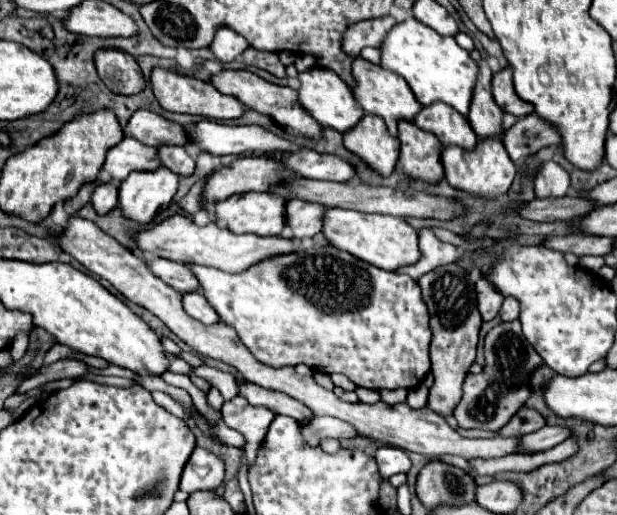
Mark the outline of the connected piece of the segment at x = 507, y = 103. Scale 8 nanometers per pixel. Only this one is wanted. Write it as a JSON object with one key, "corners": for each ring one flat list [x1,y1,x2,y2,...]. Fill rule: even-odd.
{"corners":[[506,66,504,70,500,70,498,74,494,74,492,78,492,96,496,100,496,104,514,116,528,116,534,112,532,104,518,100,516,92,514,92,514,84,512,84,512,68]]}

